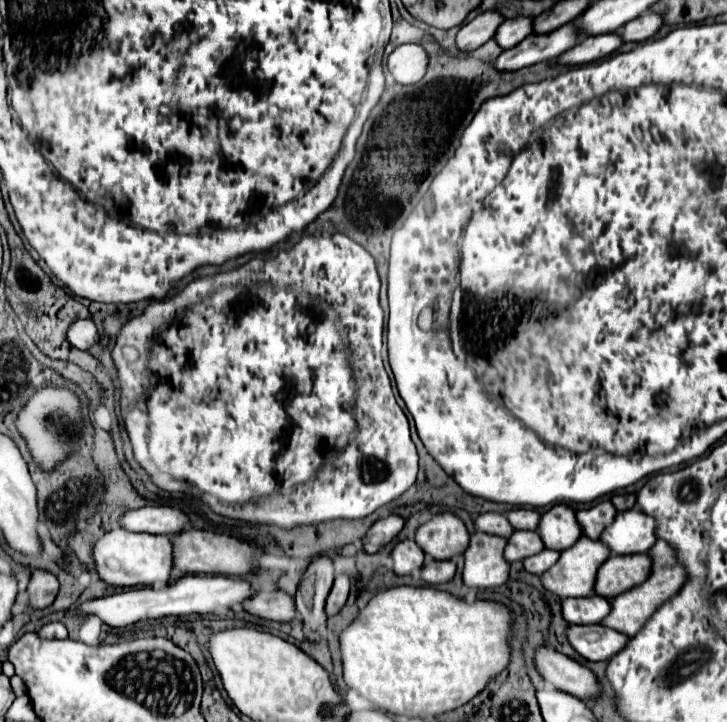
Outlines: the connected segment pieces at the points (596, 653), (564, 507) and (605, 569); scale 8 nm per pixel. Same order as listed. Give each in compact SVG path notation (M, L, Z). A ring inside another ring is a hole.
M592 624L592 626L570 626L568 640L574 646L574 650L582 654L586 660L610 660L624 648L624 644L628 644L630 638L614 628Z
M556 504L546 514L542 514L538 532L544 540L544 546L558 552L570 548L582 536L576 514L568 504Z
M648 554L636 556L610 556L598 570L596 594L604 598L618 596L636 584L642 584L652 570L652 560Z

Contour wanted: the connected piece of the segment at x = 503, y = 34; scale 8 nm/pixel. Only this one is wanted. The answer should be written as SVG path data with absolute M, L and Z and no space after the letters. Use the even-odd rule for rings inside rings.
M518 16L518 18L508 18L496 32L494 40L502 46L502 48L512 48L516 44L520 44L524 38L528 38L534 30L532 30L534 18L530 16Z

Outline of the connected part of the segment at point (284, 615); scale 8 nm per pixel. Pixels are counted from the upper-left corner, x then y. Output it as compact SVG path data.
M282 590L258 592L248 600L244 600L242 610L252 616L258 616L264 620L276 620L276 622L290 622L296 612L292 596L288 596Z

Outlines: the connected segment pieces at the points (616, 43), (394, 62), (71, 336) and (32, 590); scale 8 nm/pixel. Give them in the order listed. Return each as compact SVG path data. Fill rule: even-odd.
M608 32L602 36L586 36L586 40L580 40L570 52L556 58L556 62L562 62L562 64L594 62L594 60L600 60L600 58L612 54L622 44L624 44L624 40L618 32Z
M402 44L388 56L388 70L400 84L416 84L428 68L428 52L420 44Z
M76 320L68 330L68 342L74 348L88 350L98 342L98 330L92 320Z
M34 570L28 584L30 606L46 608L54 602L56 594L58 594L58 578L48 570Z

